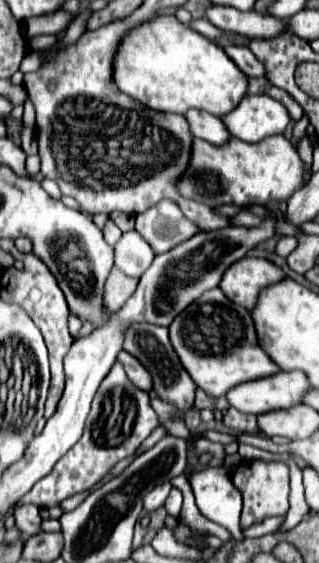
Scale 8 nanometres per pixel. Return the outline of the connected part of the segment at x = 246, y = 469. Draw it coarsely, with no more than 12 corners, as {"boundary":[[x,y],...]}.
{"boundary":[[245,460],[231,472],[243,494],[241,530],[289,510],[289,468]]}

